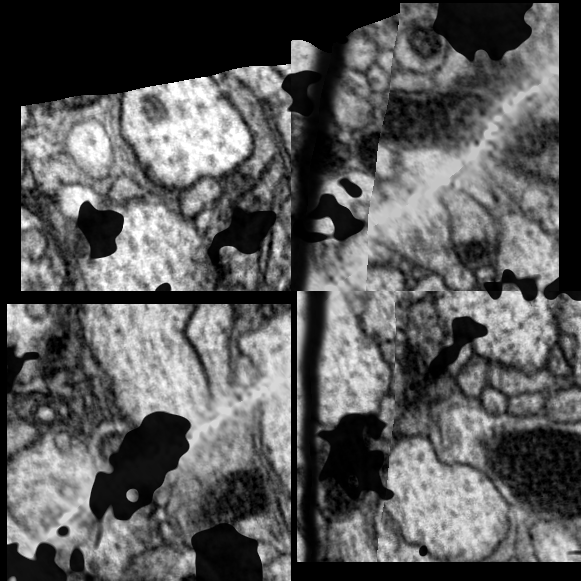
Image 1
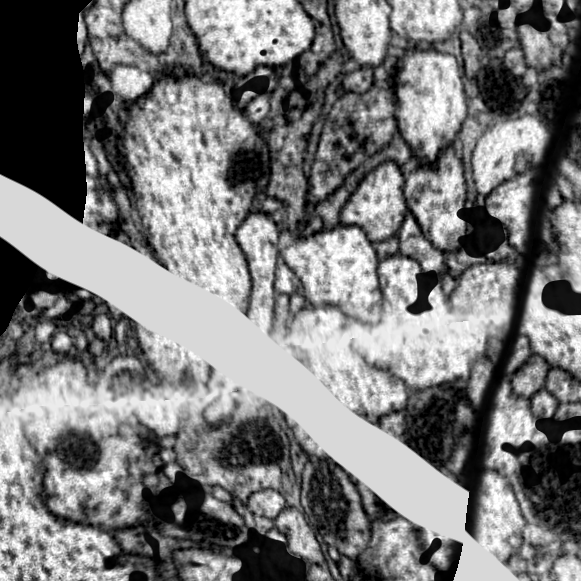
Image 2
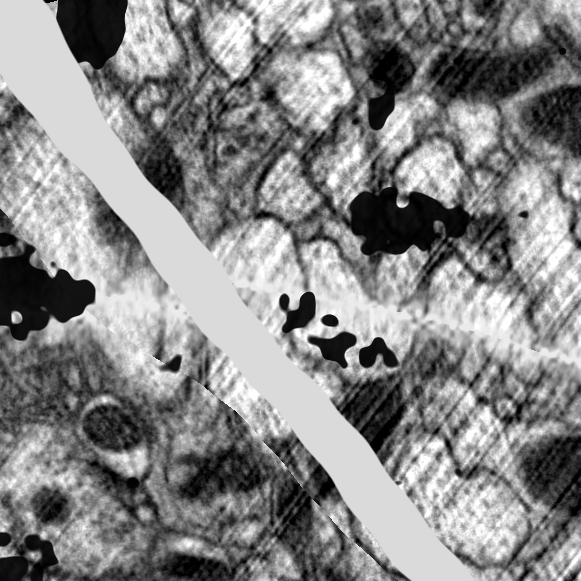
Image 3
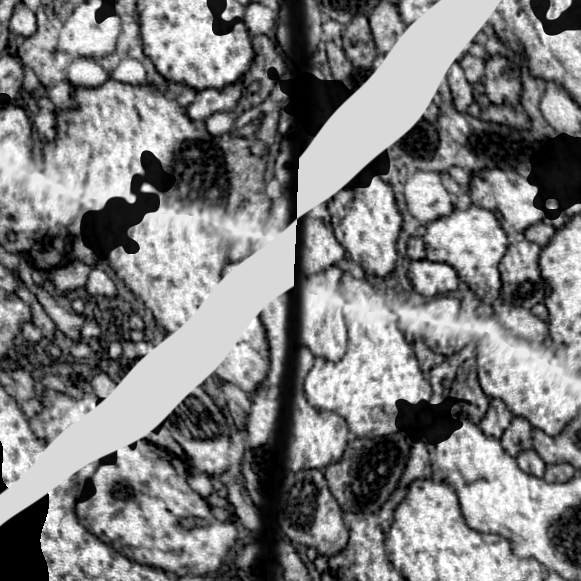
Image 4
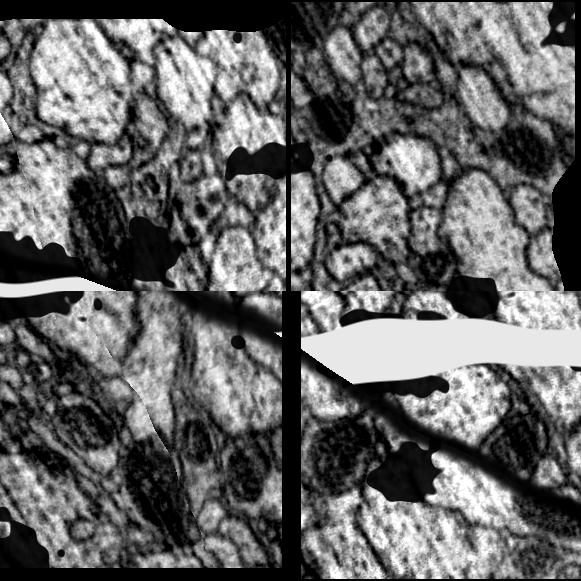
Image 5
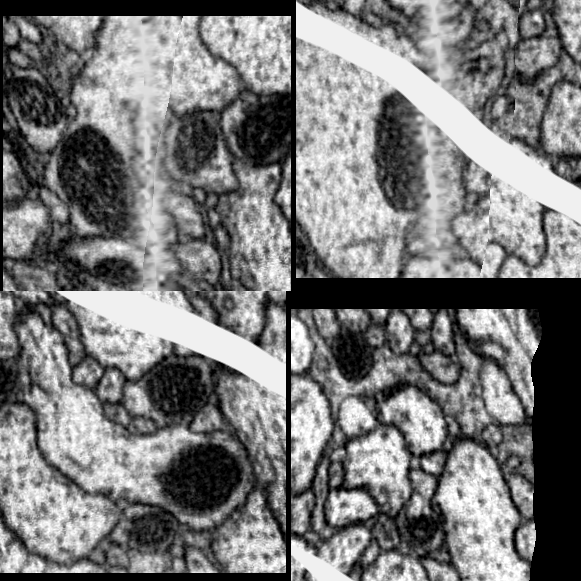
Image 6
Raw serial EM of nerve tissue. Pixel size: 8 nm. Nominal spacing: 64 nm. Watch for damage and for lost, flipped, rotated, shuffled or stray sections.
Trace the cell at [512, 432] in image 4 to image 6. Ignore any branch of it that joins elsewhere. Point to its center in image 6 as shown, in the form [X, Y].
[109, 391]

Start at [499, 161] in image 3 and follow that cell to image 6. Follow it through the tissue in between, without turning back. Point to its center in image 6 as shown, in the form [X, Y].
[432, 464]

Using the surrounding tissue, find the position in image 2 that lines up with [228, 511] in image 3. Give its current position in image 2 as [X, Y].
[257, 481]

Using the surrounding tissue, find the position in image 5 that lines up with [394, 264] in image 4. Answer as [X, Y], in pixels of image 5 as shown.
[313, 259]

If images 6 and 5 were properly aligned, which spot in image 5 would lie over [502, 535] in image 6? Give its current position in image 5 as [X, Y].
[512, 255]

